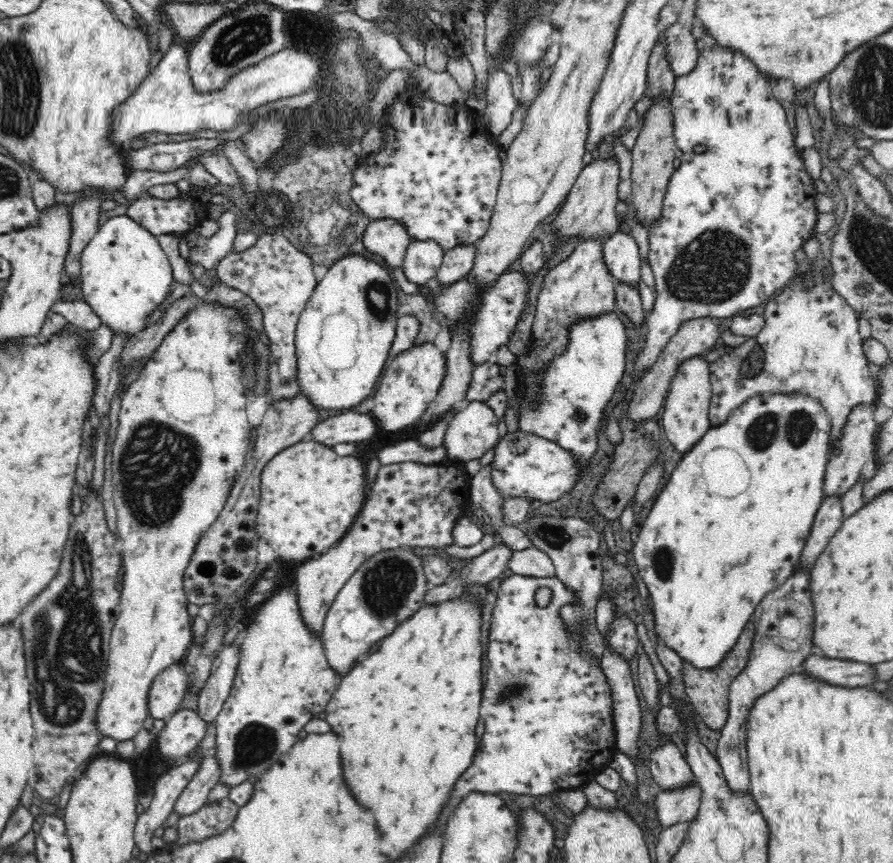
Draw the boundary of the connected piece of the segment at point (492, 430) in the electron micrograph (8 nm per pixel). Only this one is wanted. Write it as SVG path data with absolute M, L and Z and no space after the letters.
M475 400L469 402L464 410L453 414L450 424L446 427L442 445L445 448L447 460L465 466L470 460L480 459L500 440L497 426L498 419L486 402Z

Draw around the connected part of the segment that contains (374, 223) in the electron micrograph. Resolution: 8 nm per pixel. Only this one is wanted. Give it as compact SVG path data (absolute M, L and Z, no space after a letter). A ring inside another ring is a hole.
M393 218L372 220L367 225L362 238L364 248L382 258L388 266L403 267L404 258L412 239L403 224Z

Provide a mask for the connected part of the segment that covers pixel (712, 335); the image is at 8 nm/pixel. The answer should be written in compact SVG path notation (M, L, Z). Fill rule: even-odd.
M700 318L684 321L680 328L677 328L676 334L670 339L670 342L662 349L658 355L656 362L652 364L652 368L644 374L644 378L634 386L633 396L624 414L629 416L630 420L644 421L650 417L658 414L658 410L664 404L664 398L668 394L668 390L678 366L684 360L692 358L692 356L705 355L713 349L712 346L716 344L716 340L721 336L718 326L712 322L712 318Z

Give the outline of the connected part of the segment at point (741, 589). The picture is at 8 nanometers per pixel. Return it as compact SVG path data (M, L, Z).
M758 394L748 398L742 406L731 413L730 418L716 427L712 426L694 446L682 455L670 479L657 499L653 502L648 517L644 519L638 539L632 548L634 562L646 584L651 608L653 608L654 630L659 640L669 646L680 659L685 660L700 670L716 668L724 656L732 650L738 638L762 598L780 584L784 584L796 570L810 534L816 514L823 501L823 482L830 450L830 419L825 408L807 394Z

